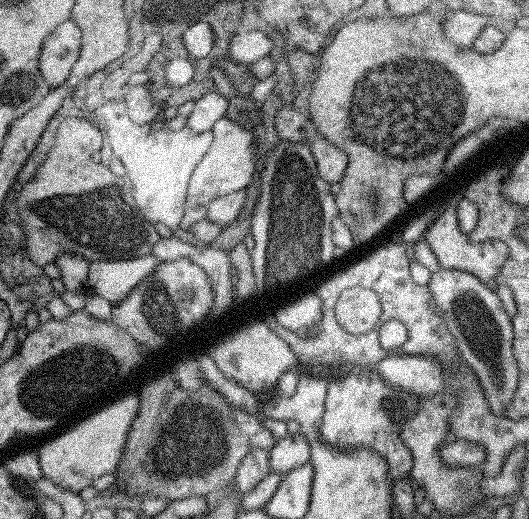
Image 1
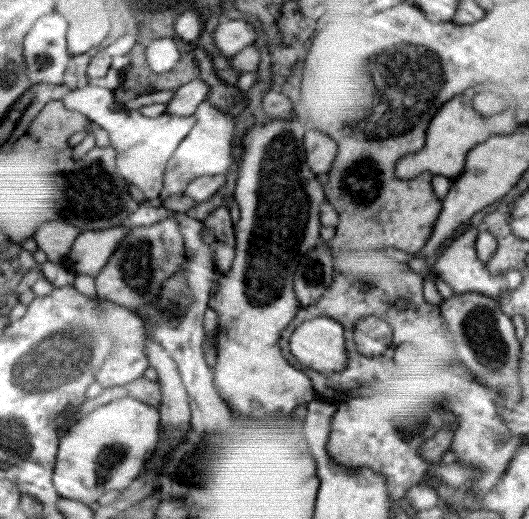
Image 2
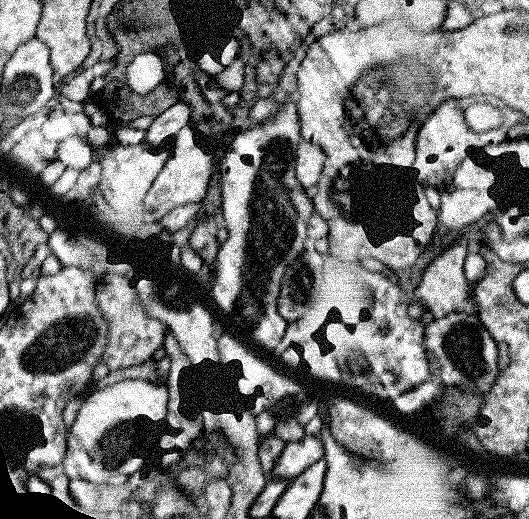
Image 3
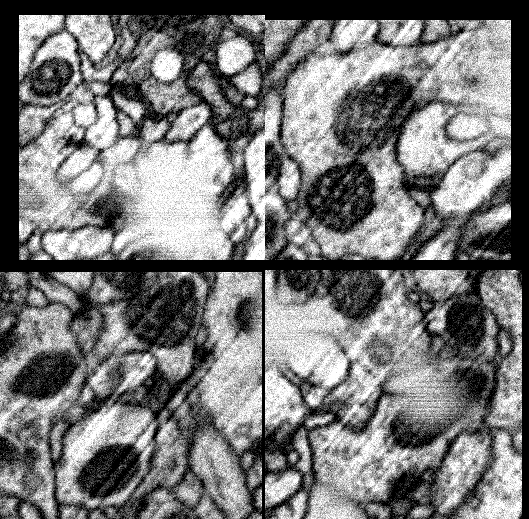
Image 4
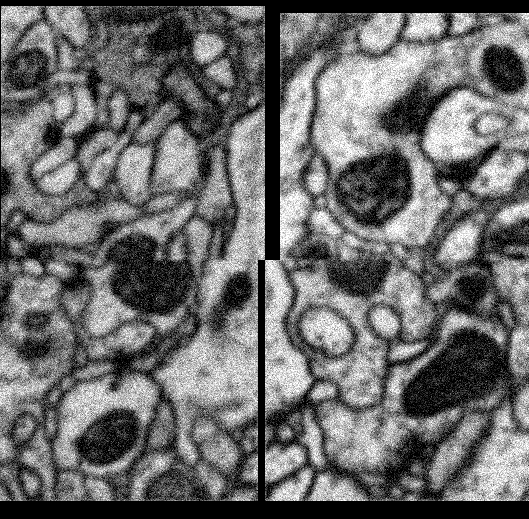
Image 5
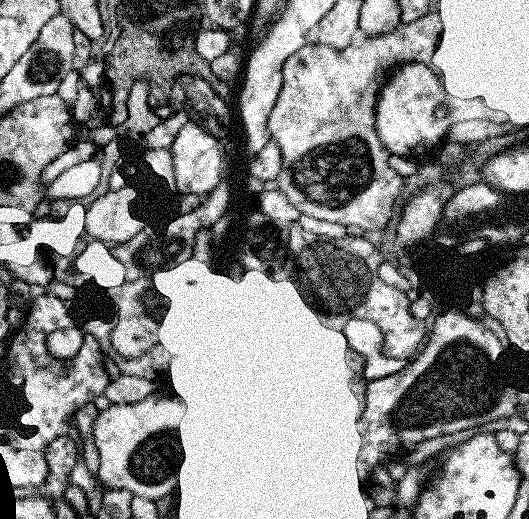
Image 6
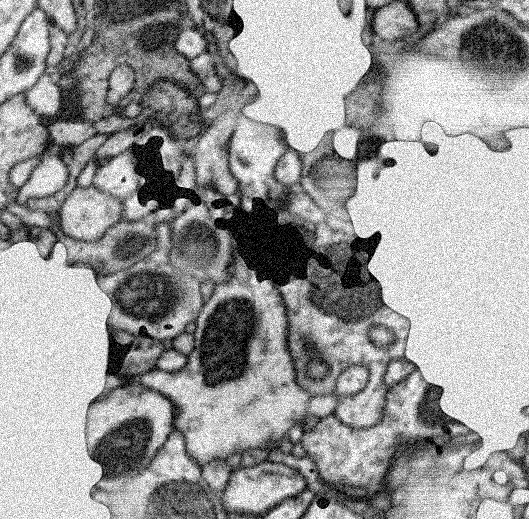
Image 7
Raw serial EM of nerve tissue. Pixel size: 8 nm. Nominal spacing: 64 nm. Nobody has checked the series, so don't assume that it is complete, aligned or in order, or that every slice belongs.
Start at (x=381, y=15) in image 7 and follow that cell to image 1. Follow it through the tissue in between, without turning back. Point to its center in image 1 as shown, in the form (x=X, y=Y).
(x=461, y=29)

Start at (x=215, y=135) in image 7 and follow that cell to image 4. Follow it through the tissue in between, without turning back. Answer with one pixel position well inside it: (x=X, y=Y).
(x=235, y=215)

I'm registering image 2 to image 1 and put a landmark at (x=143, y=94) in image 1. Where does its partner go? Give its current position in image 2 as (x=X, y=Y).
(x=133, y=76)

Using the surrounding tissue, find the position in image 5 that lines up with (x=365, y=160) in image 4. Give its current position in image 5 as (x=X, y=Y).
(x=398, y=153)

